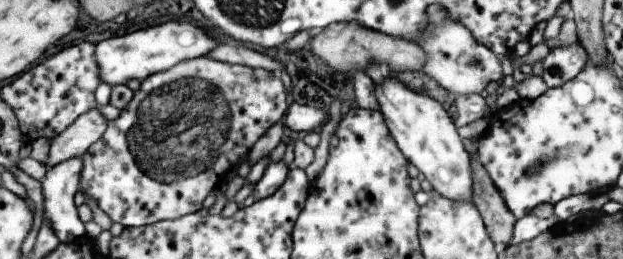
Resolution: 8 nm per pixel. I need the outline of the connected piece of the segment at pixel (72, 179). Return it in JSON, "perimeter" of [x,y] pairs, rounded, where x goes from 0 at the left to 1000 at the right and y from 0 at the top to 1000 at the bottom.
{"perimeter":[[[130,606],[112,610],[83,641],[72,668],[66,699],[64,737],[67,745],[67,834],[66,853],[83,880],[95,934],[114,934],[119,915],[132,911],[133,861],[125,846],[124,803],[116,780],[116,761],[127,730],[127,676],[132,653]]]}

